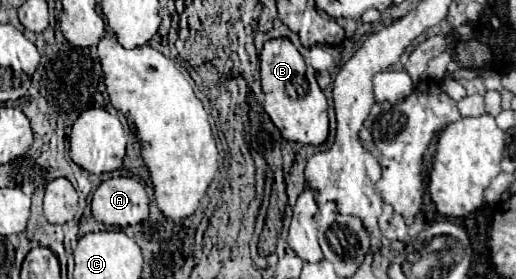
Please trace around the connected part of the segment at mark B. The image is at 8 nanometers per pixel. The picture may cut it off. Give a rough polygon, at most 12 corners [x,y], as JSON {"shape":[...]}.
{"shape":[[289,38],[261,52],[263,108],[285,140],[327,140],[327,98]]}

